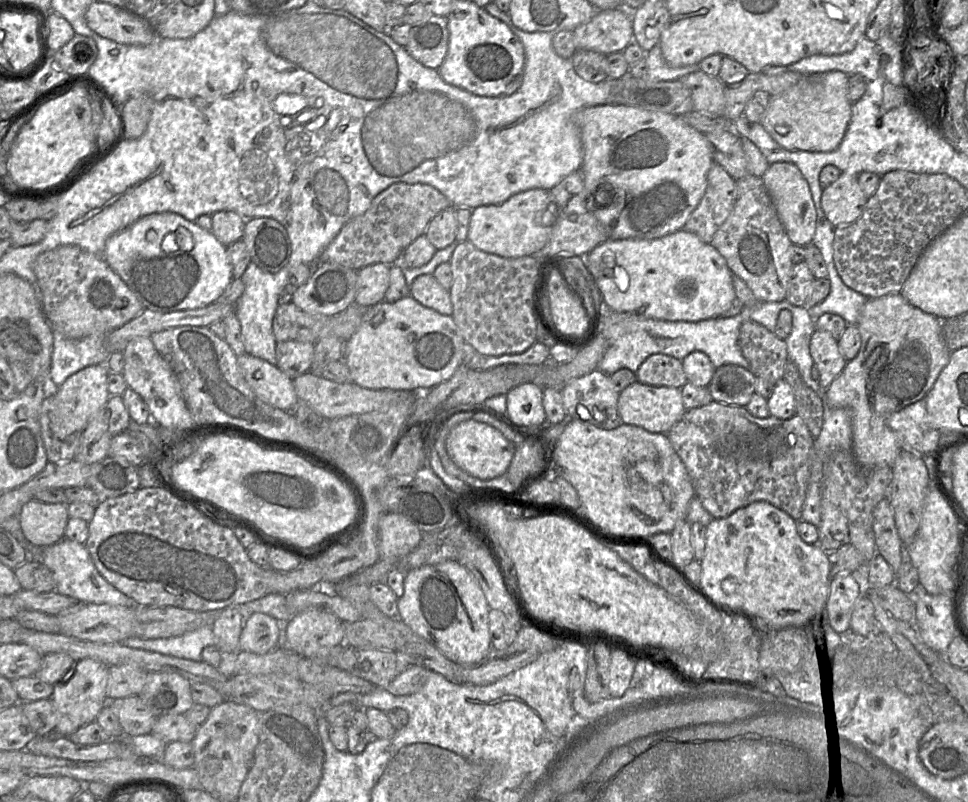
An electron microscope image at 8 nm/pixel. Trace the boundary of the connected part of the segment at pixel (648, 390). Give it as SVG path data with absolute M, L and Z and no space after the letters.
M635 381L619 393L617 410L624 424L635 425L651 433L665 433L681 419L686 409L683 406L680 388L651 386Z

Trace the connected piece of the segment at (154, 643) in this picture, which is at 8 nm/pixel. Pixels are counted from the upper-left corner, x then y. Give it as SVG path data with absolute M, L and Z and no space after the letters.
M207 624L176 637L158 639L131 637L122 643L133 649L157 652L198 662L202 661L203 649L215 645L215 636L211 624Z

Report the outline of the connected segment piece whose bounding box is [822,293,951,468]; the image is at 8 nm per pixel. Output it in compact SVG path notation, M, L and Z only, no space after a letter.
M900 293L869 298L861 308L857 327L861 336L860 350L822 393L824 402L829 407L851 411L852 453L859 465L865 468L893 467L903 445L897 434L888 426L888 417L928 394L941 371L949 363L951 351L944 337L943 321L911 305Z

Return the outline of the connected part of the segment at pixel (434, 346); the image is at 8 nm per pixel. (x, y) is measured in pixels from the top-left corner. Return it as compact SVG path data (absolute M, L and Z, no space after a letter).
M409 295L393 303L381 301L366 307L358 329L344 344L342 360L349 369L351 382L360 387L424 393L448 380L462 365L463 345L464 339L451 316L425 307Z

